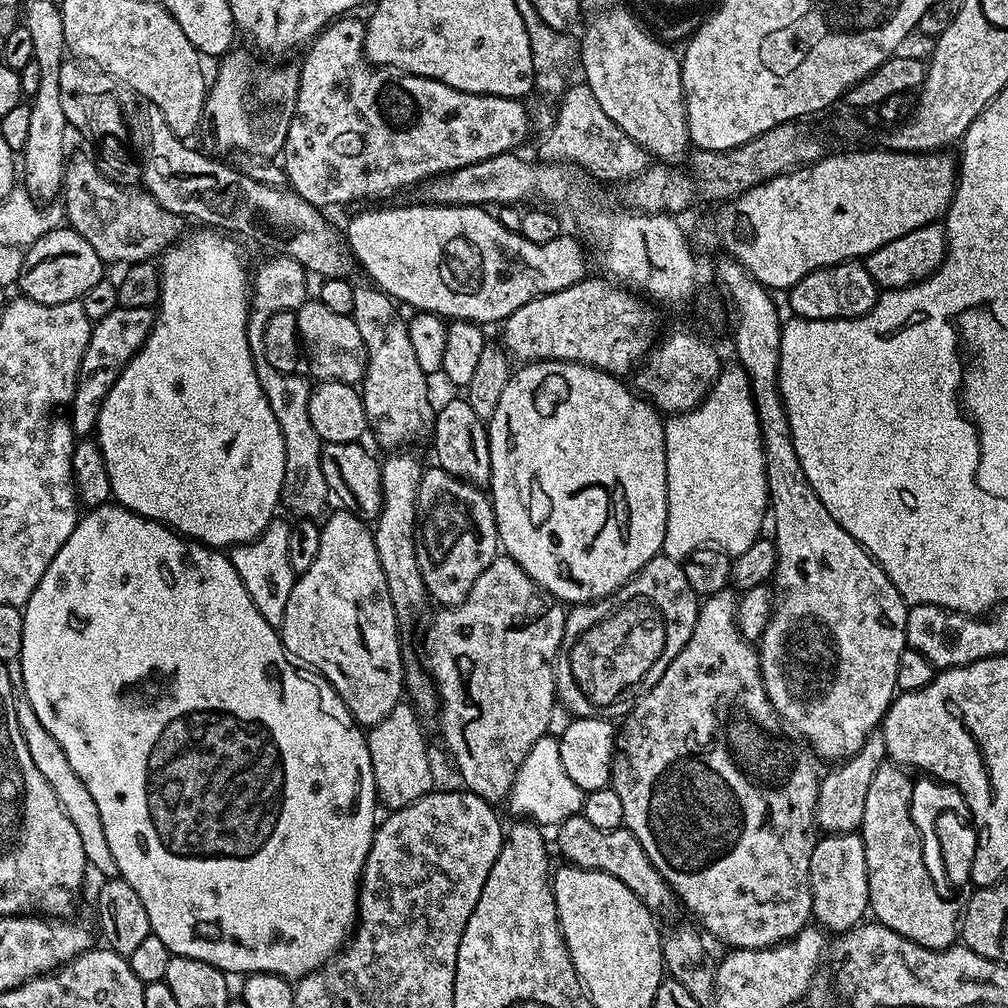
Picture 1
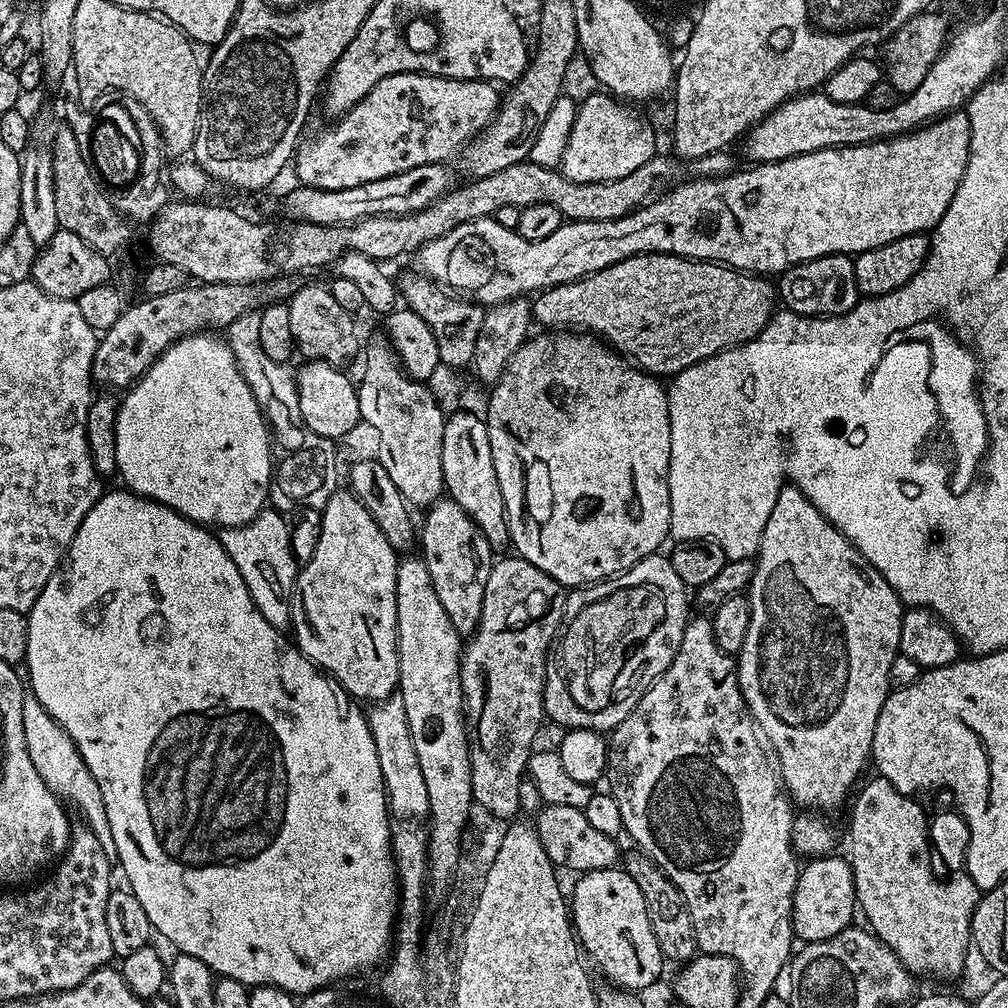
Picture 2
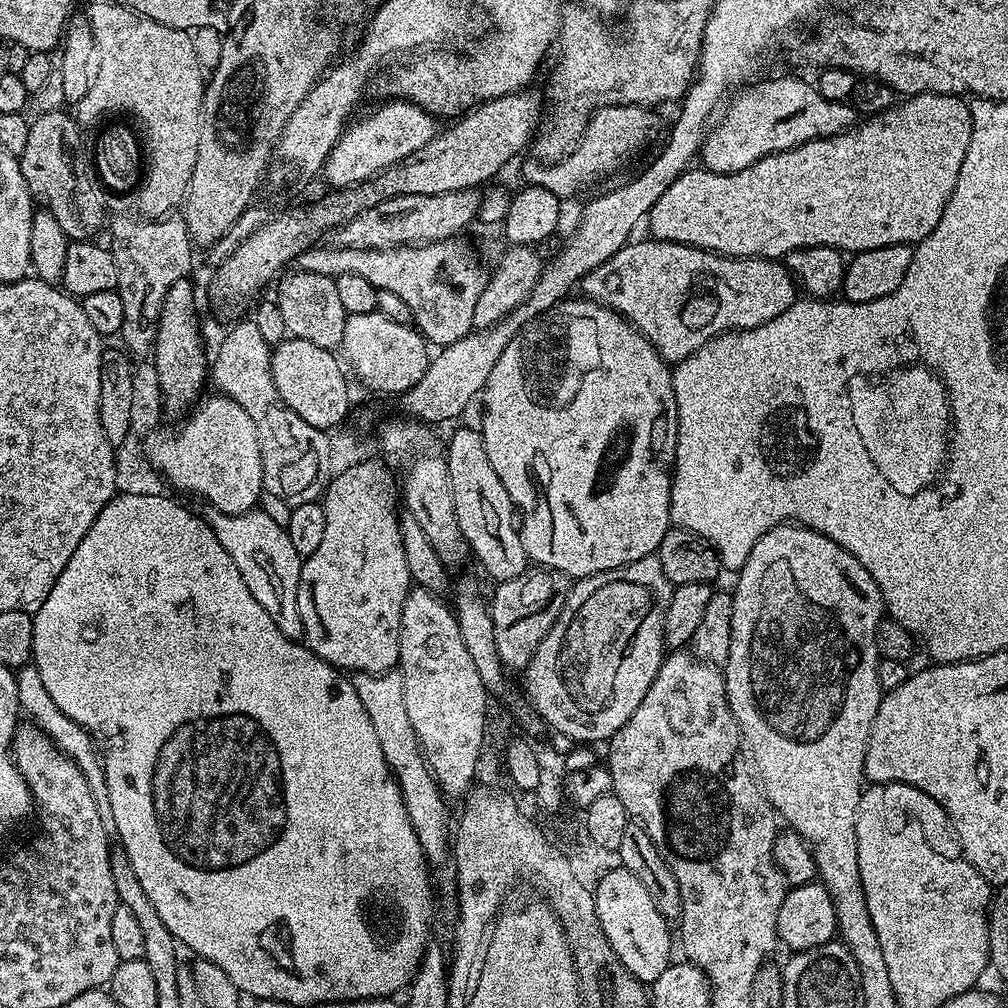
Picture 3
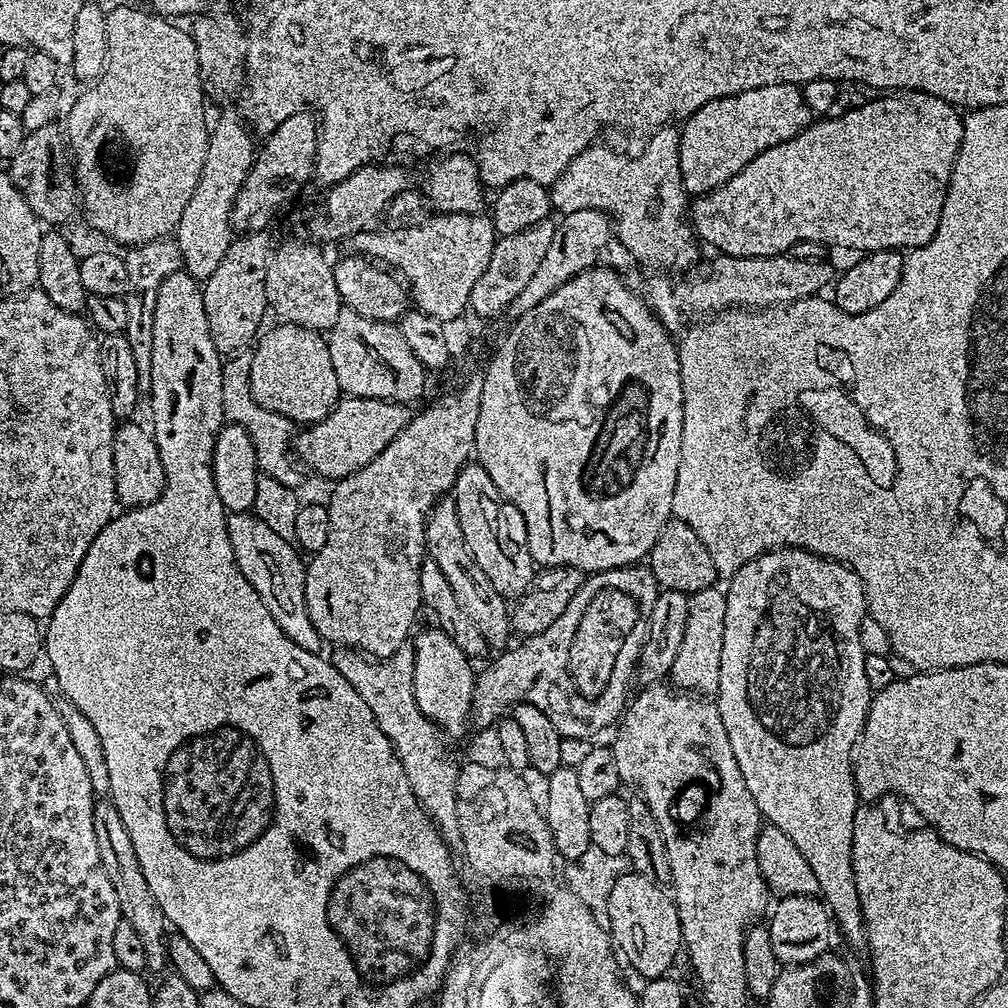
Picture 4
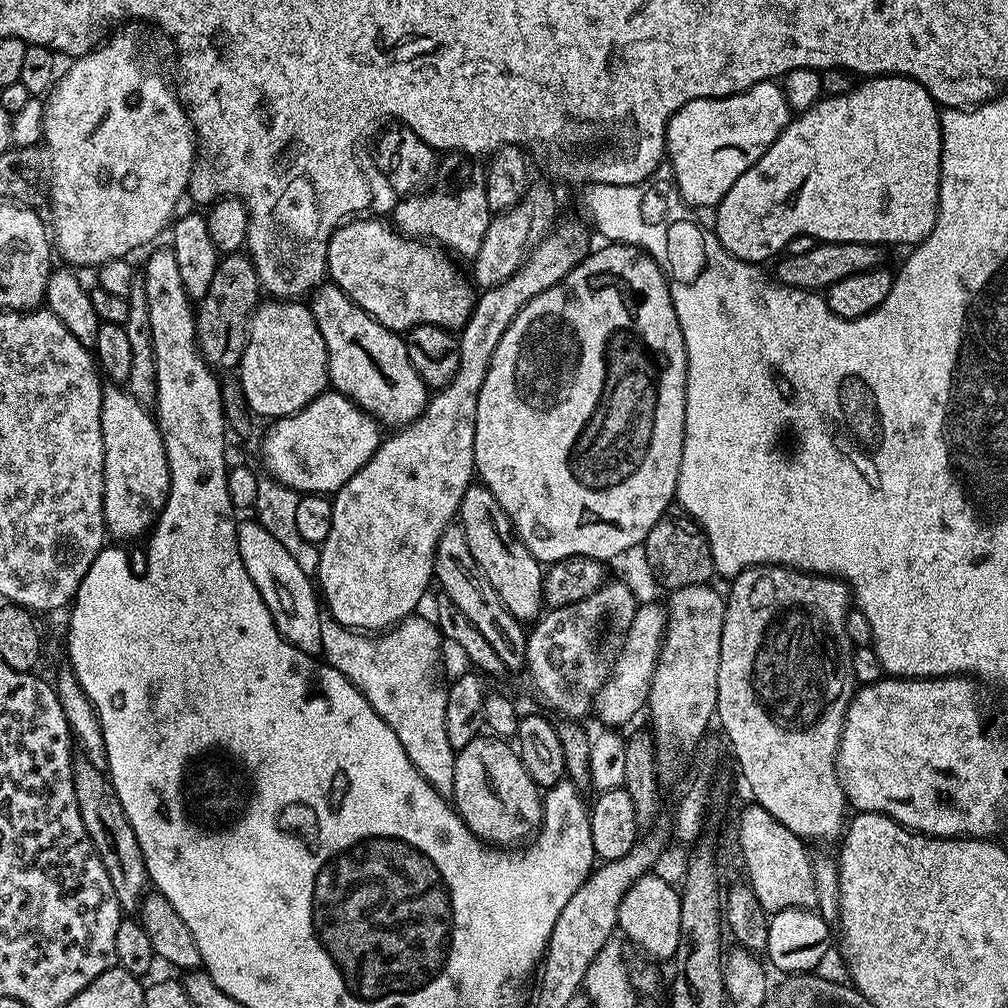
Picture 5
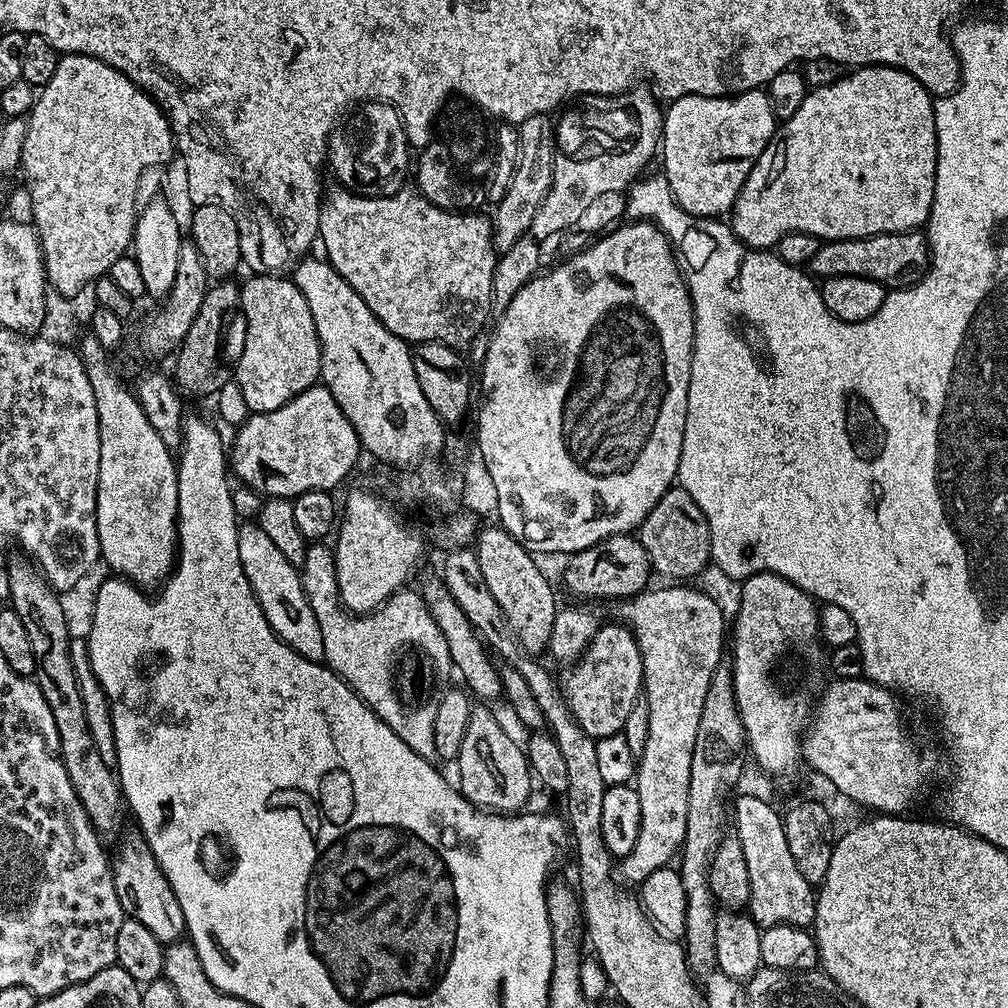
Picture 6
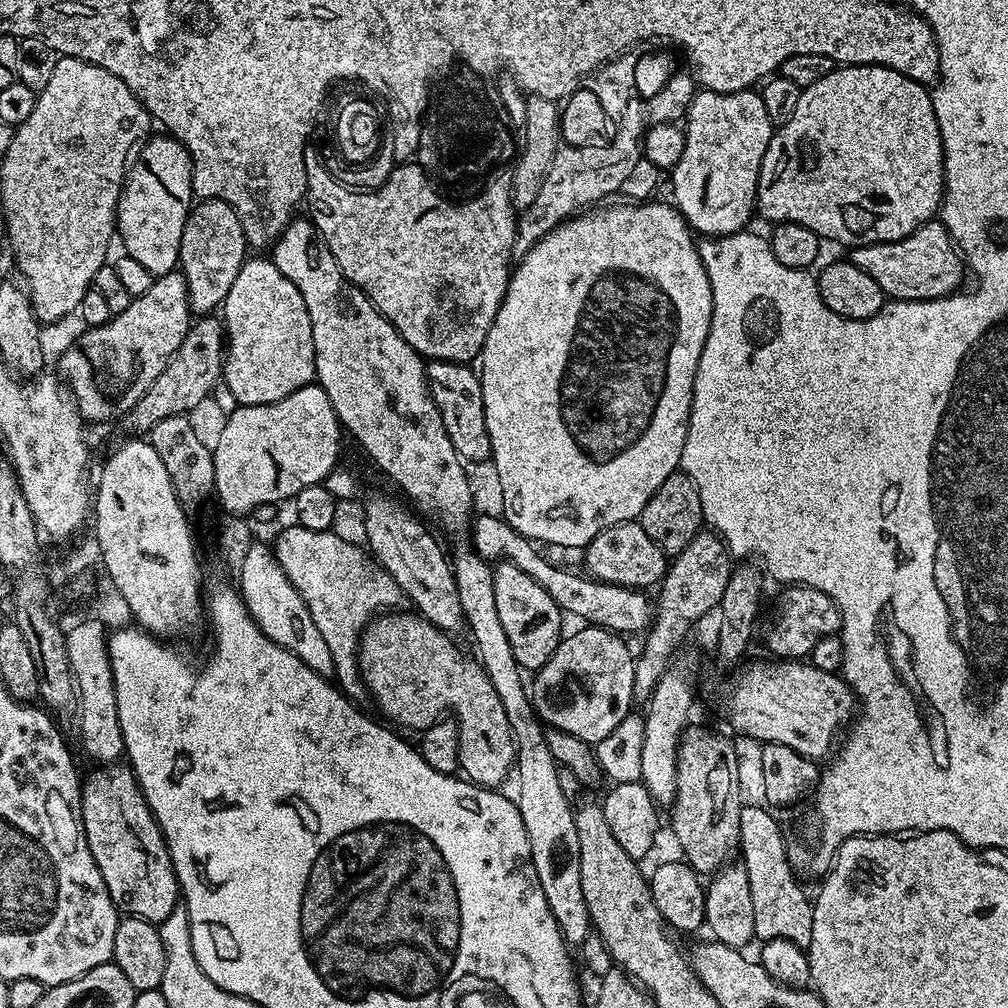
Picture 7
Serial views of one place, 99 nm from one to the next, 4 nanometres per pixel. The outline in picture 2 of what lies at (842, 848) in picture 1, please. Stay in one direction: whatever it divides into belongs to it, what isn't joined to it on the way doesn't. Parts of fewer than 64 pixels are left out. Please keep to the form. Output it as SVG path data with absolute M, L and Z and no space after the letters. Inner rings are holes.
M840 854L820 856L801 867L792 907L792 931L797 941L813 944L834 938L853 923L852 915L857 915L857 912L854 874L845 857L843 860Z

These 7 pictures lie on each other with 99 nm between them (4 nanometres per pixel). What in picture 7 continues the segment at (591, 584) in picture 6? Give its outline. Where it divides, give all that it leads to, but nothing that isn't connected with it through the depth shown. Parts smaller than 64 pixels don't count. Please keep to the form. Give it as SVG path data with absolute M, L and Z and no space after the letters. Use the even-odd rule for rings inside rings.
M636 520L624 524L615 524L602 530L583 549L584 564L587 575L605 584L620 584L623 588L648 590L648 587L659 585L669 568L669 557L657 546L654 538L642 530Z

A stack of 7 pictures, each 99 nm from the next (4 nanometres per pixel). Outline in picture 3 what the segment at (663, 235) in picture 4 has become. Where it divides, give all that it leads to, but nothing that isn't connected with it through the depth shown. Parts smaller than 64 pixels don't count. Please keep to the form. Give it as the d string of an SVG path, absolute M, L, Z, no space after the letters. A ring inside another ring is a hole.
M613 104L607 108L601 108L599 110L593 111L591 113L592 120L591 120L591 116L590 116L590 119L587 121L587 124L586 124L586 127L584 130L584 135L580 137L576 147L573 148L572 151L569 152L568 155L565 156L564 159L560 163L557 163L555 166L548 166L548 167L552 167L552 168L532 168L532 169L530 169L528 172L529 177L527 179L529 181L531 181L531 183L533 183L533 184L541 184L543 186L543 188L545 188L546 190L550 190L551 192L553 192L553 194L555 194L556 196L559 196L561 198L567 198L567 196L574 195L576 192L576 188L582 187L583 184L589 180L589 178L592 180L596 180L599 178L599 176L604 175L605 172L609 170L610 166L619 160L620 155L622 155L624 152L624 148L632 148L636 144L644 144L647 142L648 139L651 138L652 135L655 134L656 120L648 112L651 112L651 111L649 111L649 109L647 107L637 106L635 104Z

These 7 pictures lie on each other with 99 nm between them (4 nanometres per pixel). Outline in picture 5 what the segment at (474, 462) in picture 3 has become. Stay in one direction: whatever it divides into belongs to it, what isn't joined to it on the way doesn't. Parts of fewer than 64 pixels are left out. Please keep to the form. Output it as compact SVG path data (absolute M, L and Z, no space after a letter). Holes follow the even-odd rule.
M473 486L466 490L466 494L460 503L458 513L458 523L466 534L466 542L470 545L470 554L474 554L474 562L482 566L482 574L490 578L490 586L498 590L498 598L518 618L521 622L535 622L540 619L544 603L544 572L542 571L541 561L536 560L527 546L521 542L520 537L516 535L516 528L512 525L512 520L506 514L506 510L494 498L494 494L489 488L483 486Z

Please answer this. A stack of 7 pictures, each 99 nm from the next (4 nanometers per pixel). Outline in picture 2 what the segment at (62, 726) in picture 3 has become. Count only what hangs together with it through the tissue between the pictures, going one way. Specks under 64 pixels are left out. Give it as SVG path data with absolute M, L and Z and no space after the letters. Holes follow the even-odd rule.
M31 690L25 691L22 698L22 730L26 734L26 750L30 754L30 762L34 762L34 770L42 777L42 782L61 801L73 804L80 811L79 819L87 824L88 828L102 842L102 851L112 865L119 865L118 846L114 846L114 834L110 830L110 822L106 819L106 805L102 803L102 790L98 790L98 782L94 782L94 774L82 762L82 754L78 754L78 746L62 730L49 712L38 702L38 698Z

